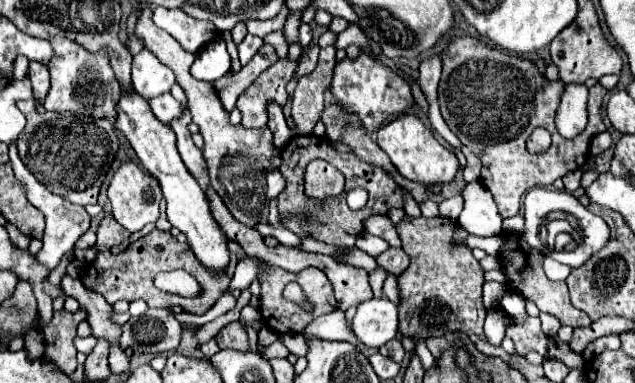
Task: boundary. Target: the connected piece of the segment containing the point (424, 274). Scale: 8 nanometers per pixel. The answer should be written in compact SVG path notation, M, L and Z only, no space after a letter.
M405 216L395 226L397 226L399 238L403 242L403 250L411 258L409 268L399 276L399 290L403 296L403 302L399 308L399 332L407 334L411 338L443 336L447 330L449 332L465 332L471 338L471 342L477 346L479 352L491 356L491 344L487 342L487 338L483 334L483 318L487 314L487 308L483 306L483 296L481 296L483 270L467 246L453 246L451 244L457 224L449 218L443 218L443 216L437 216L437 218Z

